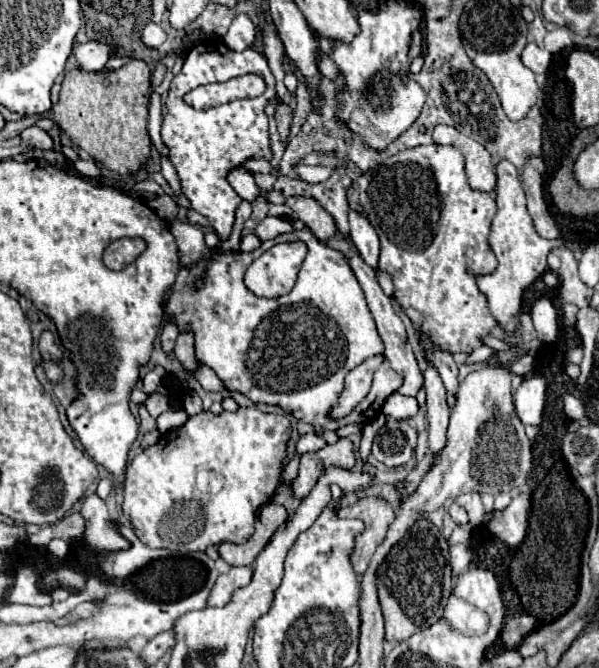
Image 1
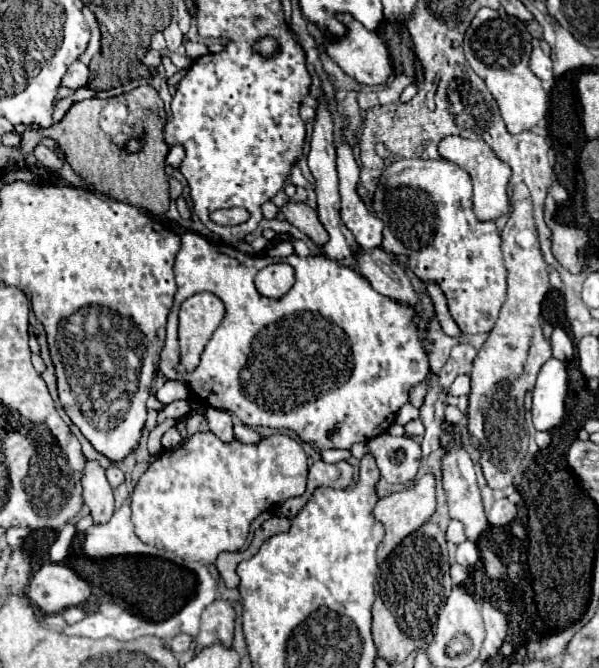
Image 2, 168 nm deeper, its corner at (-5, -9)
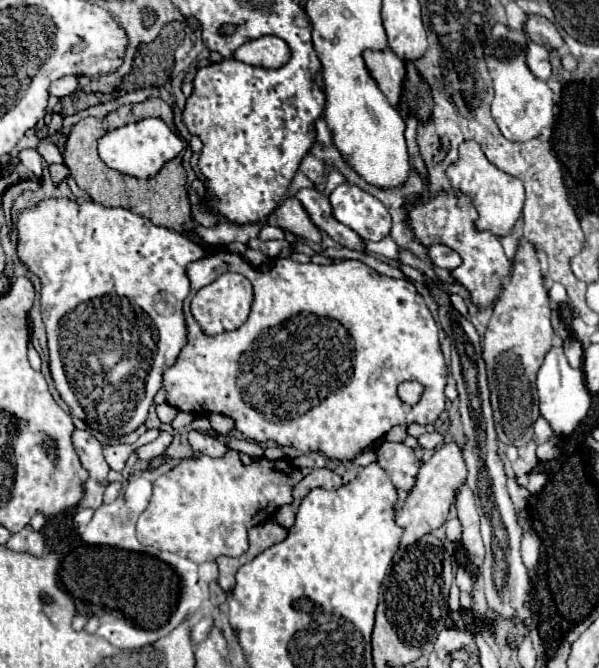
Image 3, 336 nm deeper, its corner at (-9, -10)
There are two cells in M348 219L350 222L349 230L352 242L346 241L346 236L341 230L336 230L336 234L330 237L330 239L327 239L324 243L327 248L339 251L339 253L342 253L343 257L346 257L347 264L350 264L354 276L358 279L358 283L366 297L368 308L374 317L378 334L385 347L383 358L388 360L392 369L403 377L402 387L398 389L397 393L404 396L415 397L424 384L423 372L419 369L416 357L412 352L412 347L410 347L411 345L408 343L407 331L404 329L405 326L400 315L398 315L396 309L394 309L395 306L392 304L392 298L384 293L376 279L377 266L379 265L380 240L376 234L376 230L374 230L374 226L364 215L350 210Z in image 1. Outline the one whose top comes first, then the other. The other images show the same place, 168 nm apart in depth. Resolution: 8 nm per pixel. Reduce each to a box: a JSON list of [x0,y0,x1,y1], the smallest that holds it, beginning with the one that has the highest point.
[[348,210,380,270],[324,230,424,397]]

